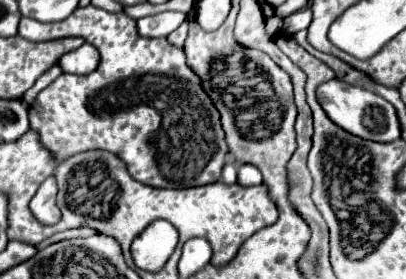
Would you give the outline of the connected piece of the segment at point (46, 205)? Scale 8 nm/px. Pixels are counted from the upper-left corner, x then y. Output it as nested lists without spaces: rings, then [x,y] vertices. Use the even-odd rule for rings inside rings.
[[[48,177],[30,201],[30,211],[42,225],[54,225],[60,221],[60,209],[56,205],[57,193],[56,179]]]

